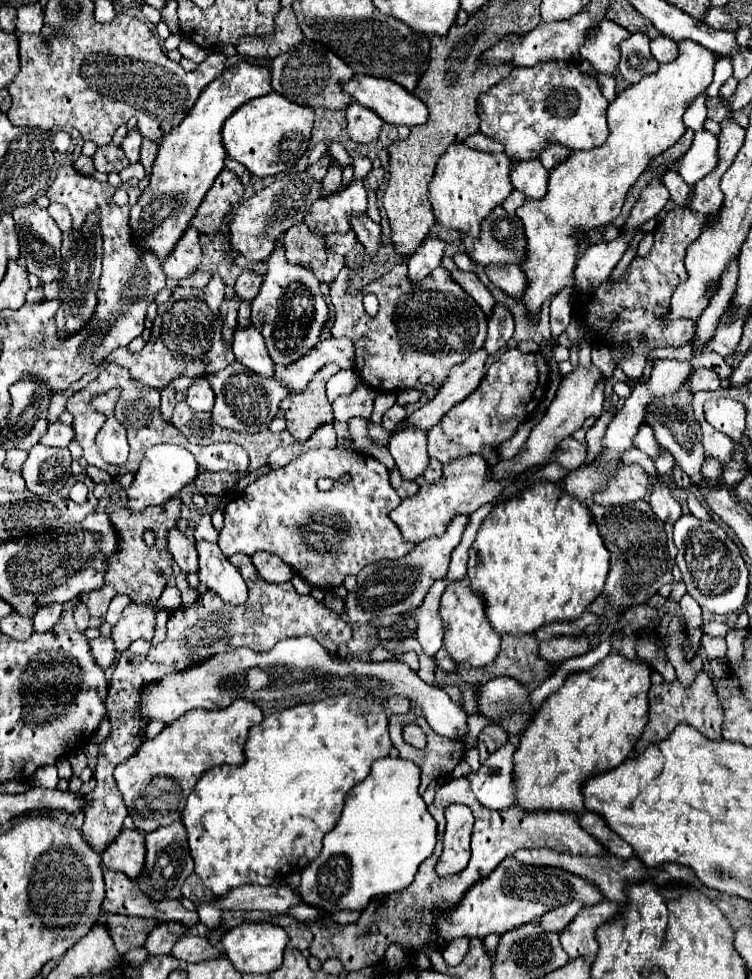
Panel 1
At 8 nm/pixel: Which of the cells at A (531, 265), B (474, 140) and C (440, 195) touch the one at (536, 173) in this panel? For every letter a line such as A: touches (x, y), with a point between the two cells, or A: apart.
A: touches (546, 190)
B: apart
C: touches (510, 180)

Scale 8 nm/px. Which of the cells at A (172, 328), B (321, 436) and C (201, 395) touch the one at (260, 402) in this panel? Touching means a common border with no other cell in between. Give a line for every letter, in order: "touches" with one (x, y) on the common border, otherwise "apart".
A: touches (223, 369)
B: apart
C: touches (213, 392)

